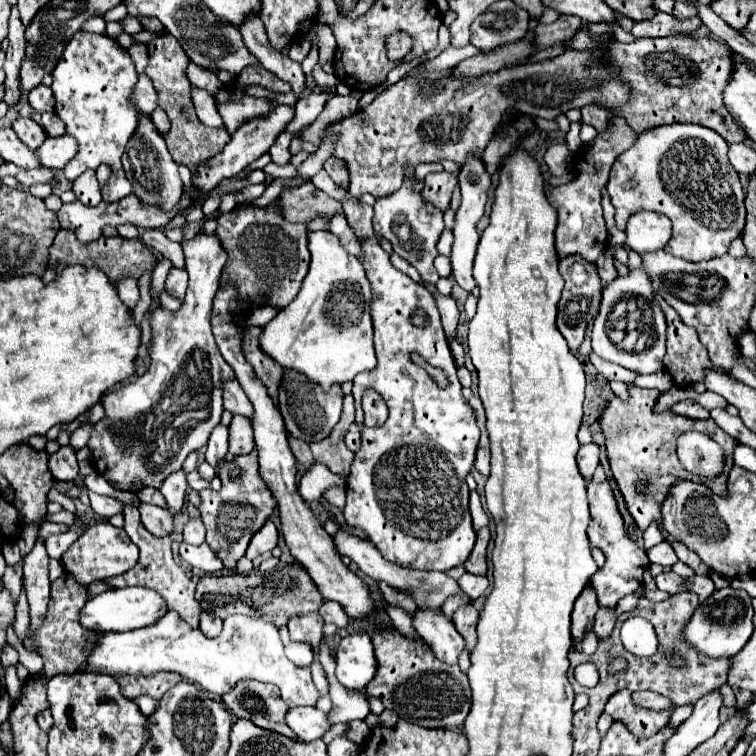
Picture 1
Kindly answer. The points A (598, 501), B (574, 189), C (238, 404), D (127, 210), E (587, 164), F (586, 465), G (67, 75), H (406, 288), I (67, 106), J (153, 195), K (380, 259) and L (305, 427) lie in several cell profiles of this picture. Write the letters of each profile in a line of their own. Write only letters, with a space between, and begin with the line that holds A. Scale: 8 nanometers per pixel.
A
B E
C
D
F
G I
H K
J
L

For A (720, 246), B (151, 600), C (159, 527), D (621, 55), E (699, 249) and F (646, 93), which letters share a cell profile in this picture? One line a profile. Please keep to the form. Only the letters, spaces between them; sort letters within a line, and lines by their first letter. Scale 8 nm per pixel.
A E
B
C
D F

